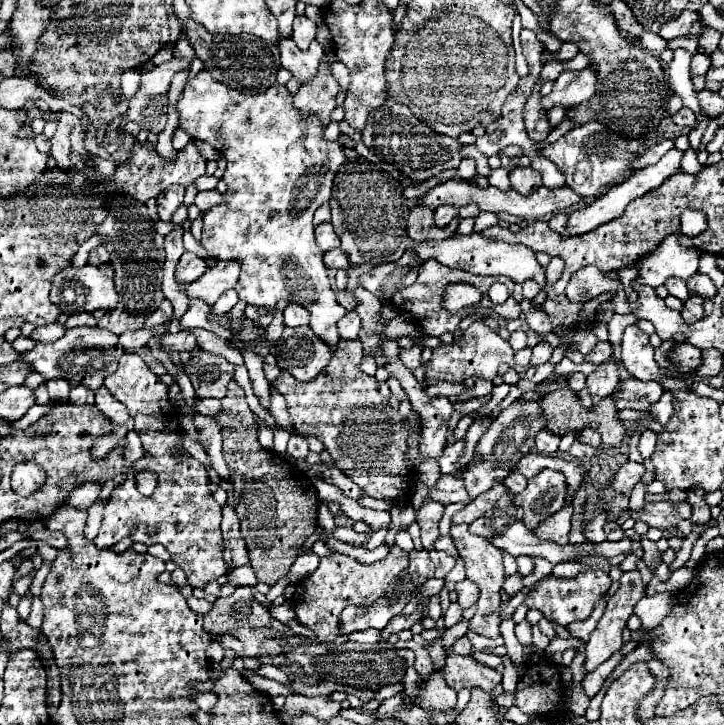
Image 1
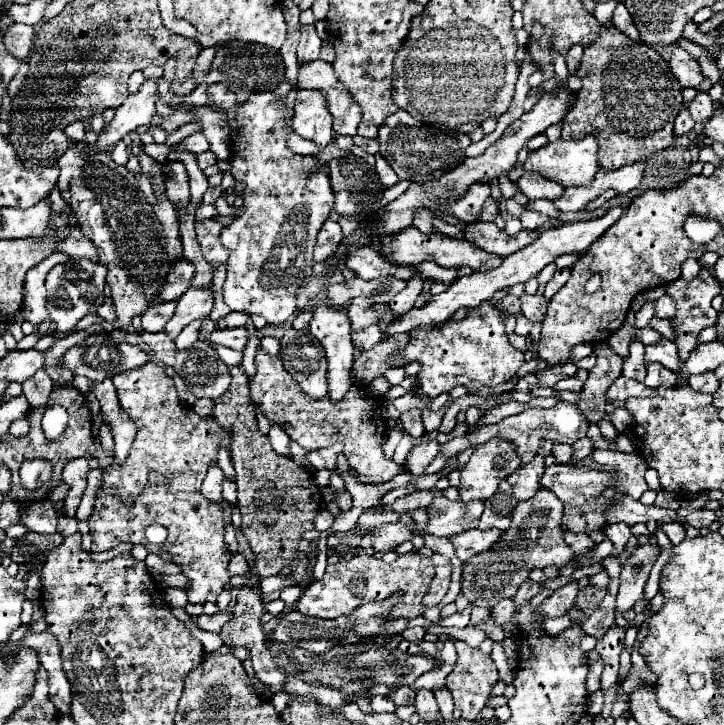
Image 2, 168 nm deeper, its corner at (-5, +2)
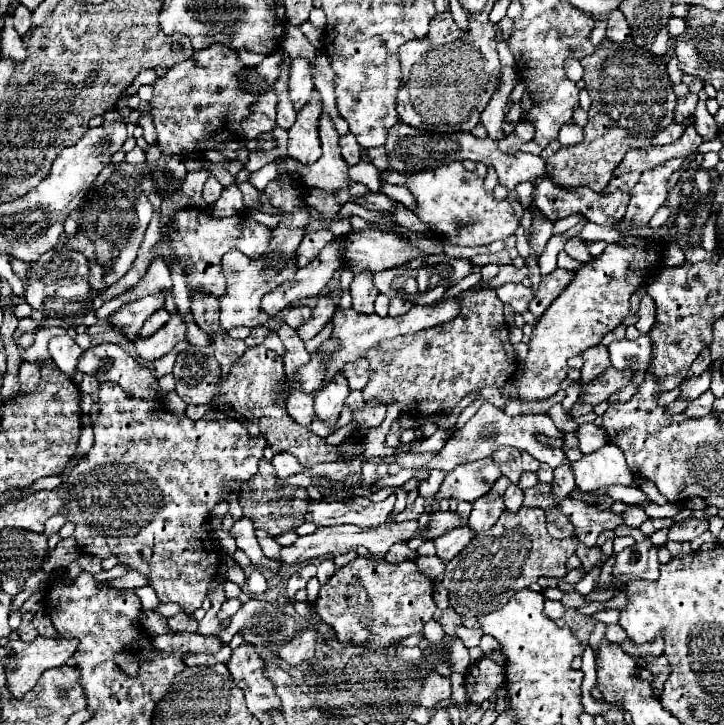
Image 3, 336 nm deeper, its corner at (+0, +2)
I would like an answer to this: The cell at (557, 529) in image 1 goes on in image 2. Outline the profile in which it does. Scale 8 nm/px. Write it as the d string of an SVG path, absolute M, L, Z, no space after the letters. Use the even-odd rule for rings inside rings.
M565 533L565 541L571 545L575 555L587 553L587 551L591 551L597 545L589 535L575 535L575 533Z

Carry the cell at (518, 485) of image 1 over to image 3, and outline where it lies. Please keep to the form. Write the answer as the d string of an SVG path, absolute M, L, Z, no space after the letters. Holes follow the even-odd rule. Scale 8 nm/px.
M510 483L506 493L504 493L504 501L506 501L504 505L508 511L518 511L522 507L522 501L524 501L524 491L518 485Z

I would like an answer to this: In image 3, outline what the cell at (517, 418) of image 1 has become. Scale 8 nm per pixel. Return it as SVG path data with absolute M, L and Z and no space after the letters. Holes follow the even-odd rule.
M492 457L468 461L450 471L438 491L438 499L456 497L458 501L476 501L490 491L494 481L500 477L500 469Z

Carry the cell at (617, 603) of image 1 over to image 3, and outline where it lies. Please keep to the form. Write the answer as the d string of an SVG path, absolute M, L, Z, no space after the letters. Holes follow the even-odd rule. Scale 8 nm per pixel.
M650 539L636 543L634 547L626 547L622 553L616 555L612 575L626 583L628 579L656 579L658 577L658 557L656 547Z

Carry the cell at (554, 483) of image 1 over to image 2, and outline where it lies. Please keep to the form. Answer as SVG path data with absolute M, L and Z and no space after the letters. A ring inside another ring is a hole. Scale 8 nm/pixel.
M539 489L535 497L541 497L541 501L529 499L517 503L517 509L513 509L511 527L501 533L501 541L497 541L493 549L487 549L485 553L479 553L463 563L461 595L465 595L471 605L483 605L491 609L501 599L515 597L519 585L529 579L533 569L545 569L549 565L565 567L575 557L573 549L563 541L561 501L547 489ZM503 575L507 581L503 581Z

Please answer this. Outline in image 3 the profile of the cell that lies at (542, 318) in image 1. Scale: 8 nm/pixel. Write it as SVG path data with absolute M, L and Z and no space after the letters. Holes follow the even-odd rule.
M522 283L518 285L502 285L500 289L496 289L500 301L504 305L510 305L516 313L524 313L528 311L528 305L530 305L530 299L532 299L532 289L530 287L524 287Z

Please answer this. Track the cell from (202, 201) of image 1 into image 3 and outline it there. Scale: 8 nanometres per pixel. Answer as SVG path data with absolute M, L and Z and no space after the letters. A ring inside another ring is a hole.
M208 177L208 181L204 183L204 189L202 189L202 197L204 197L204 201L206 201L206 203L214 203L214 201L218 201L220 195L222 195L222 189L224 189L224 187L218 183L216 177Z

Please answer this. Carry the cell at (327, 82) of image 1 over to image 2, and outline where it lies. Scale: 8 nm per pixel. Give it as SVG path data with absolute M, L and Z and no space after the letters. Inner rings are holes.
M299 89L295 101L295 115L291 121L291 129L299 137L315 141L317 145L325 147L333 137L331 119L333 117L329 117L321 93L311 89Z

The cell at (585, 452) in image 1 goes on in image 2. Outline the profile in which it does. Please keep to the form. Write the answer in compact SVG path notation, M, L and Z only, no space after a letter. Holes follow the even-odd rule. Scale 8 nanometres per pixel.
M555 443L553 449L551 449L551 453L553 453L553 457L555 457L555 463L569 463L571 451L573 451L573 449L571 449L569 445L563 445L563 443Z

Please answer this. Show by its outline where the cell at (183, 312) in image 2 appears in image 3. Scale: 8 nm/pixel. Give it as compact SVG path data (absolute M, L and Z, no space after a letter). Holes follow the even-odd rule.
M174 311L170 321L166 325L162 325L154 335L150 337L140 337L136 339L136 353L144 359L144 361L154 361L160 359L162 355L166 355L178 341L182 341L186 337L188 325L184 321L184 313Z

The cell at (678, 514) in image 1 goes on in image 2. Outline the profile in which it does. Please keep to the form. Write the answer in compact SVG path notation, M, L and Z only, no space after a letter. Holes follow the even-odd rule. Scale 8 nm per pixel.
M625 497L621 501L615 501L613 505L609 505L609 509L605 511L605 517L607 517L607 525L611 523L617 523L617 521L623 521L627 523L629 527L635 525L635 523L645 523L649 519L655 519L655 521L661 521L661 517L675 517L675 511L669 511L669 509L661 509L661 507L655 507L655 505L649 505L645 507L641 501L635 501L631 497Z

